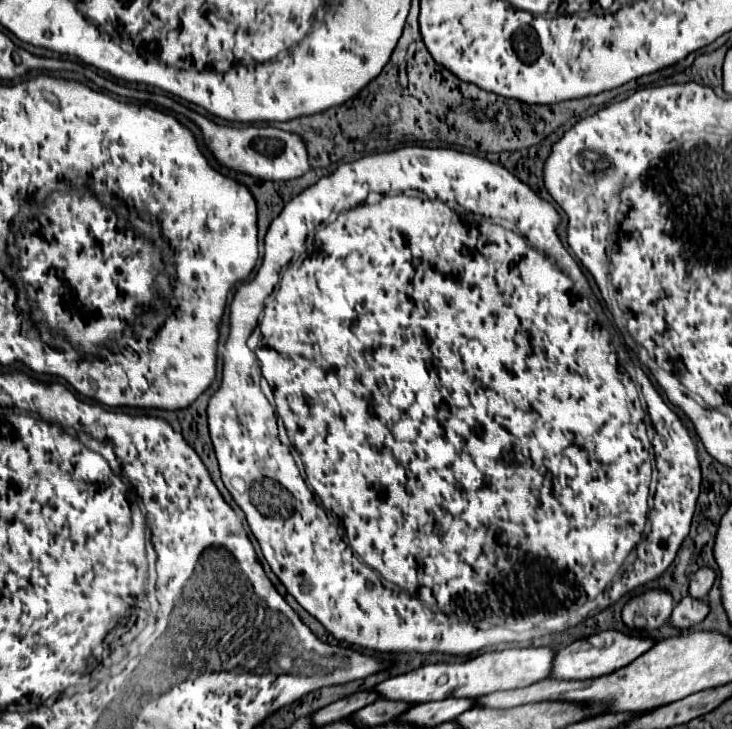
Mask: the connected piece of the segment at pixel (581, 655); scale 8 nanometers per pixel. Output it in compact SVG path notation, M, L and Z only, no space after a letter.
M608 629L608 631L602 631L602 633L590 635L586 639L574 641L572 645L568 645L564 649L558 649L556 663L554 663L554 675L550 675L550 677L576 681L576 679L592 679L592 677L612 673L620 667L626 667L634 659L638 659L638 655L644 655L646 651L650 651L650 647L654 647L654 641L656 639L626 635L626 633L616 631L616 629Z

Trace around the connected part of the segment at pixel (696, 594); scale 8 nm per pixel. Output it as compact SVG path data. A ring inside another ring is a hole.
M710 567L698 569L698 571L694 573L692 581L690 581L690 595L692 595L694 599L704 599L704 597L708 595L710 587L714 585L714 579L716 579L714 569L710 569Z

